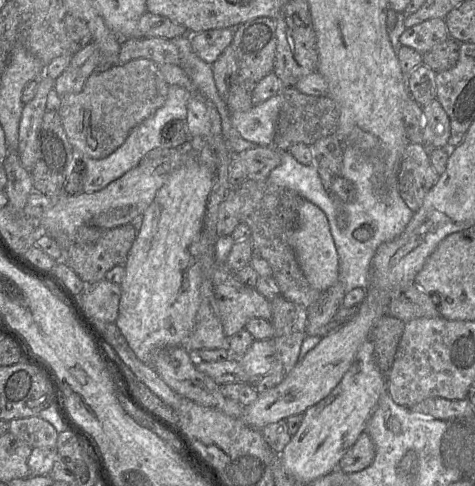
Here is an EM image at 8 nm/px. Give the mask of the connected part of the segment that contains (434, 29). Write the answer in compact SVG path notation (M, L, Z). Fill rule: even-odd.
M432 18L406 28L399 37L399 43L424 54L448 38L450 37L444 19Z

